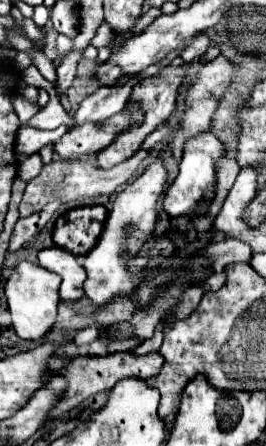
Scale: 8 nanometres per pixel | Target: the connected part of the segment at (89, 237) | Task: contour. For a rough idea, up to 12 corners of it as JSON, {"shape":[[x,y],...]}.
{"shape":[[75,207],[57,219],[55,245],[87,255],[107,209]]}

